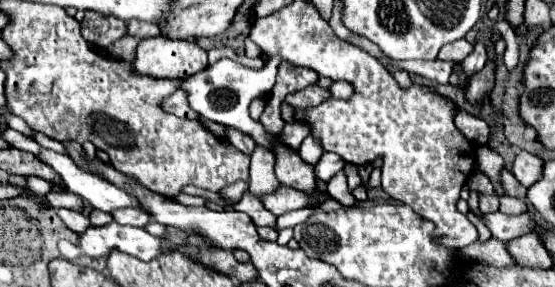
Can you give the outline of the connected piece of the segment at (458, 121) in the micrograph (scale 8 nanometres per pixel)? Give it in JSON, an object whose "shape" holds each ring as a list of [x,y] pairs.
{"shape":[[[455,108],[453,110],[453,122],[457,126],[457,130],[471,142],[477,144],[487,144],[489,140],[489,126],[485,120],[465,112],[463,108]]]}

